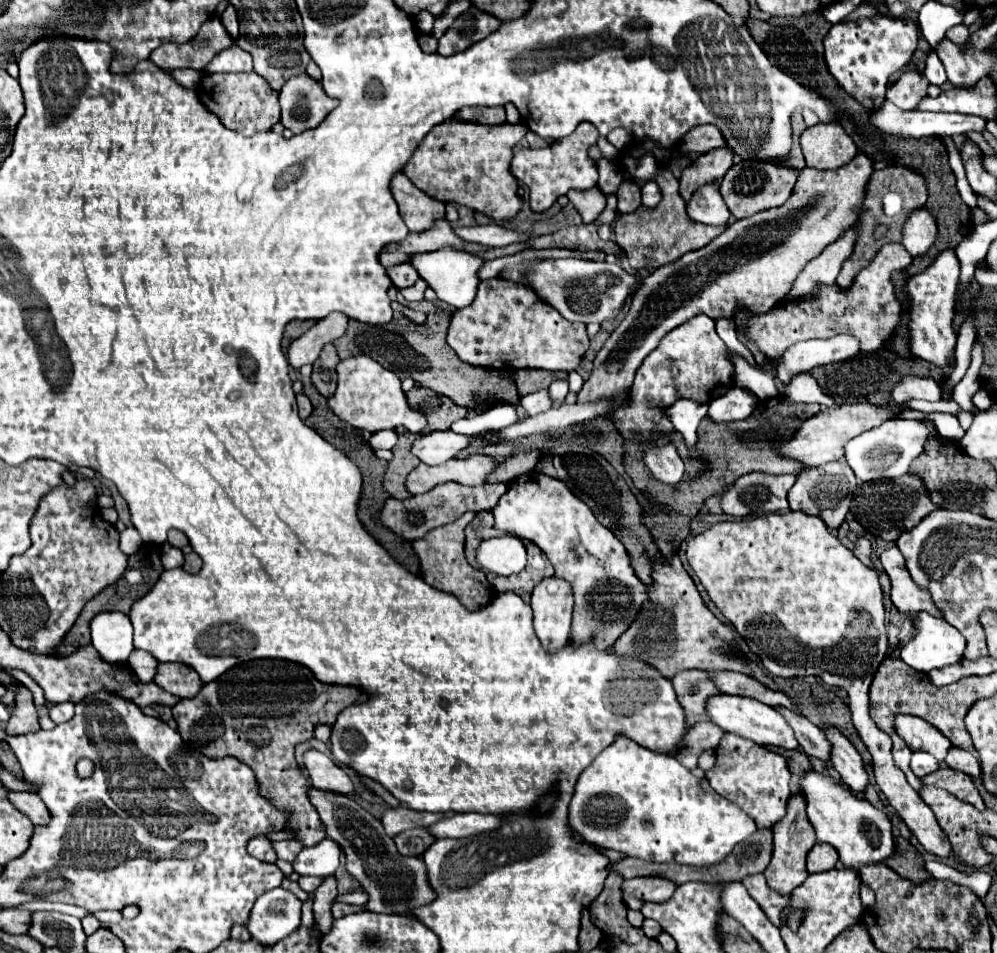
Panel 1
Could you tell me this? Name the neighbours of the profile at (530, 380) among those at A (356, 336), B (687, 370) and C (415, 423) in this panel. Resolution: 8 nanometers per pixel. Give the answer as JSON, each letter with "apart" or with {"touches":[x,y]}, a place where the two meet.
{"A":{"touches":[515,385]},"B":"apart","C":"apart"}

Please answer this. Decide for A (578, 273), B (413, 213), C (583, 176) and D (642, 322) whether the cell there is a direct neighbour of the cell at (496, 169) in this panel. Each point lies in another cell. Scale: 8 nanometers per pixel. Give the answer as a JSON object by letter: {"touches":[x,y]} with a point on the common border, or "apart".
{"A":"apart","B":{"touches":[422,190]},"C":{"touches":[510,169]},"D":"apart"}

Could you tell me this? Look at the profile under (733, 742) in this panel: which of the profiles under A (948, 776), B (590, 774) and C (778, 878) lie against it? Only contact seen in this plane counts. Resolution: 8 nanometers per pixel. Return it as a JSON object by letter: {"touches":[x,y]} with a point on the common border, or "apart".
{"A":"apart","B":{"touches":[733,803]},"C":{"touches":[784,813]}}

